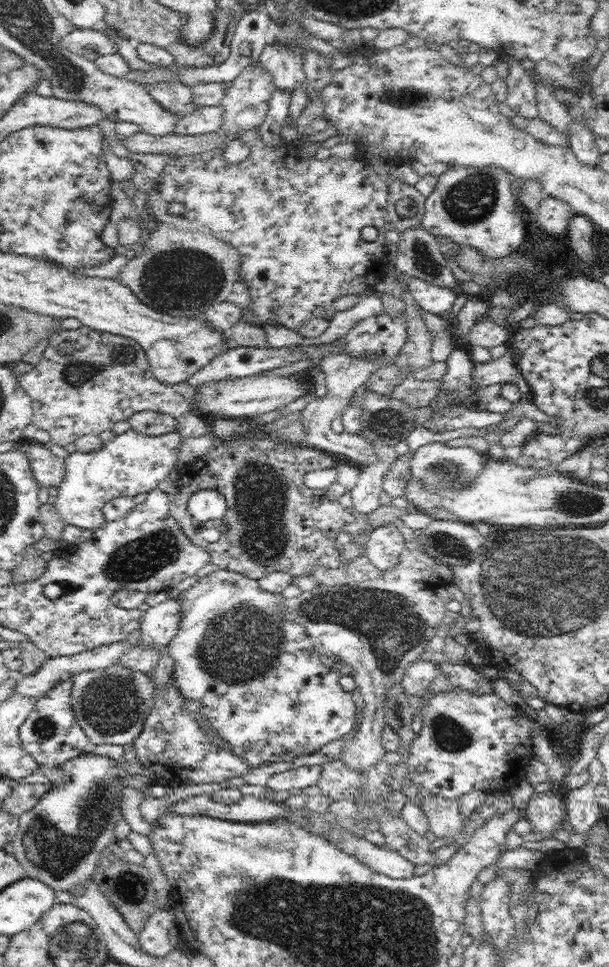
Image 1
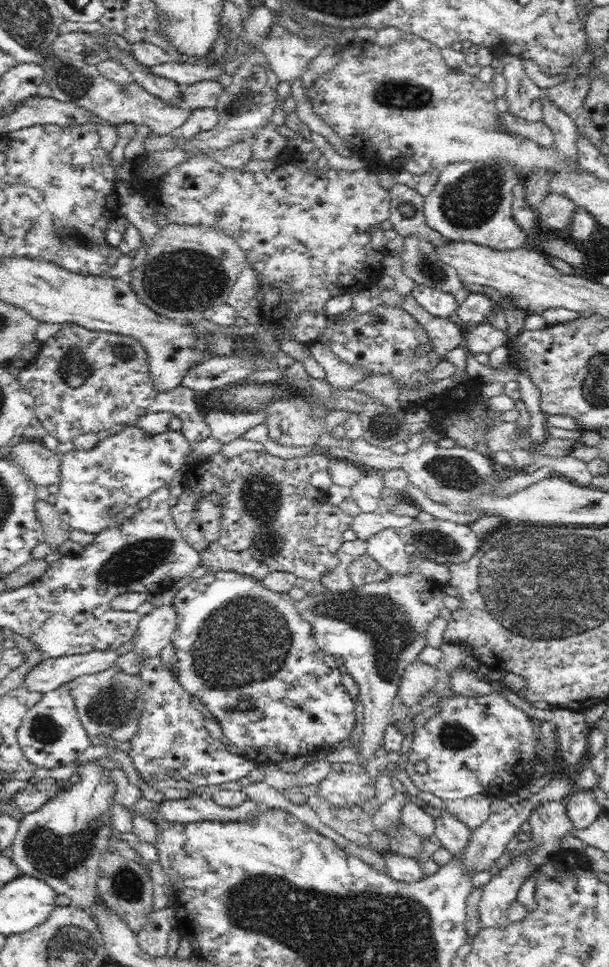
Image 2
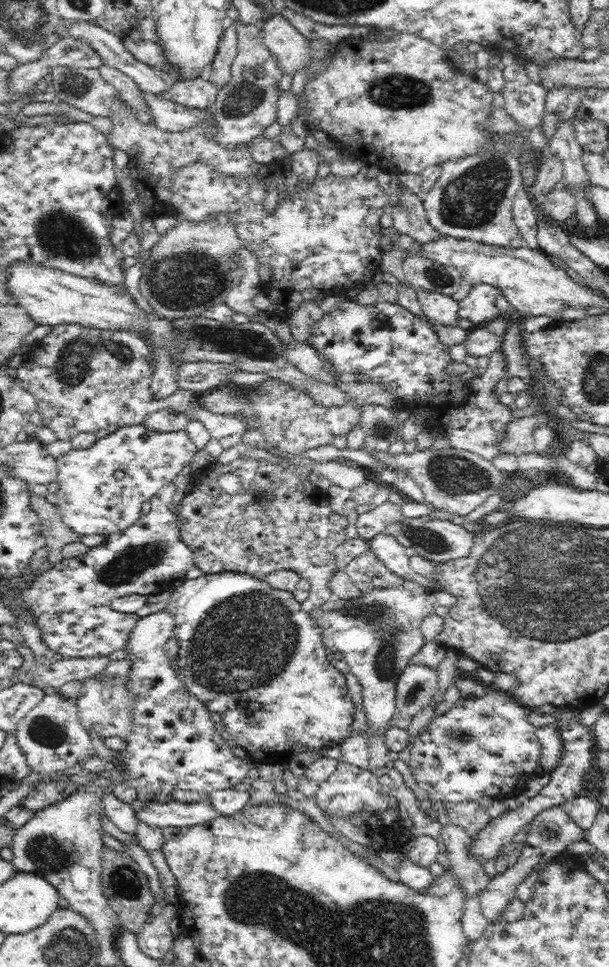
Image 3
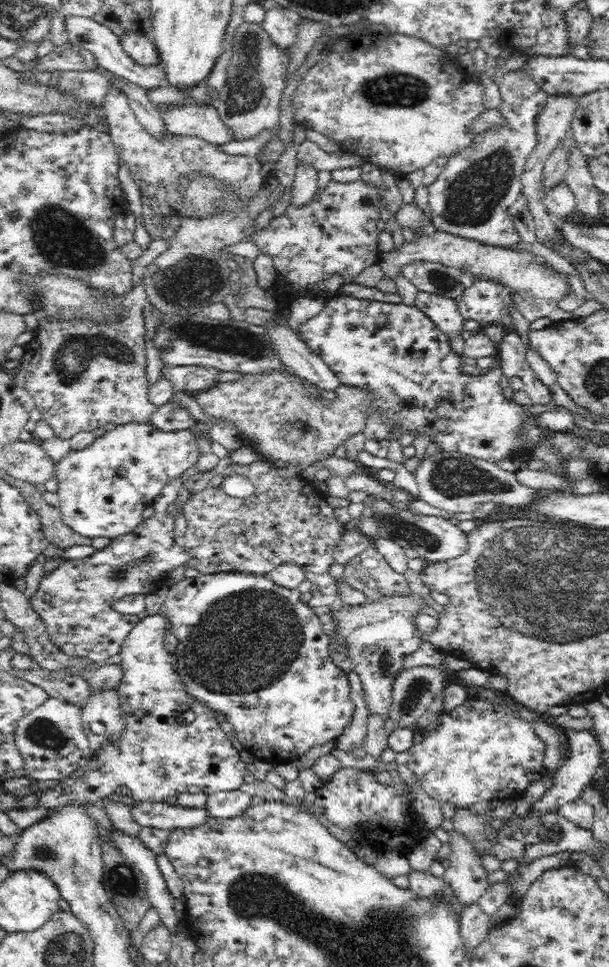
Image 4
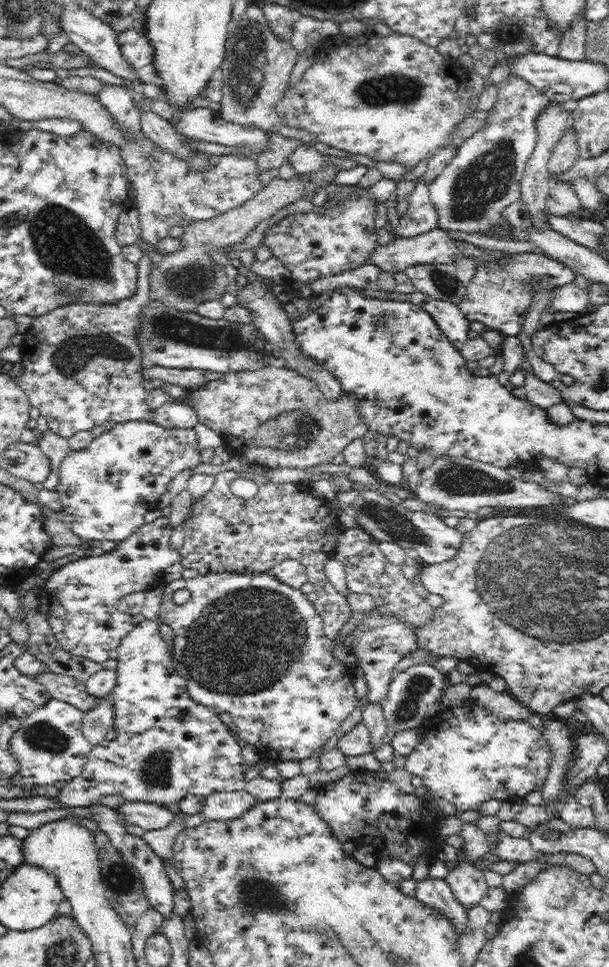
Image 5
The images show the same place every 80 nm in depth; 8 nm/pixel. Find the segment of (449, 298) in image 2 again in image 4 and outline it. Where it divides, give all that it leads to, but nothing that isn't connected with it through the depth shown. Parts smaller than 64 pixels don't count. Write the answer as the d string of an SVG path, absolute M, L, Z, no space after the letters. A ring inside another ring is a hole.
M422 291L417 292L414 300L414 305L432 319L443 335L448 336L453 351L466 361L462 354L465 341L460 337L465 320L460 314L458 303L458 300Z

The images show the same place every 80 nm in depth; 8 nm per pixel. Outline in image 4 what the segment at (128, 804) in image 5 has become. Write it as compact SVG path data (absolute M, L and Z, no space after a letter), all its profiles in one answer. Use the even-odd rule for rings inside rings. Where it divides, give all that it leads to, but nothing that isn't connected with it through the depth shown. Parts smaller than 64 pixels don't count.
M166 801L136 802L131 808L132 817L142 827L170 830L173 828L194 828L205 824L209 815L204 808L170 805Z

